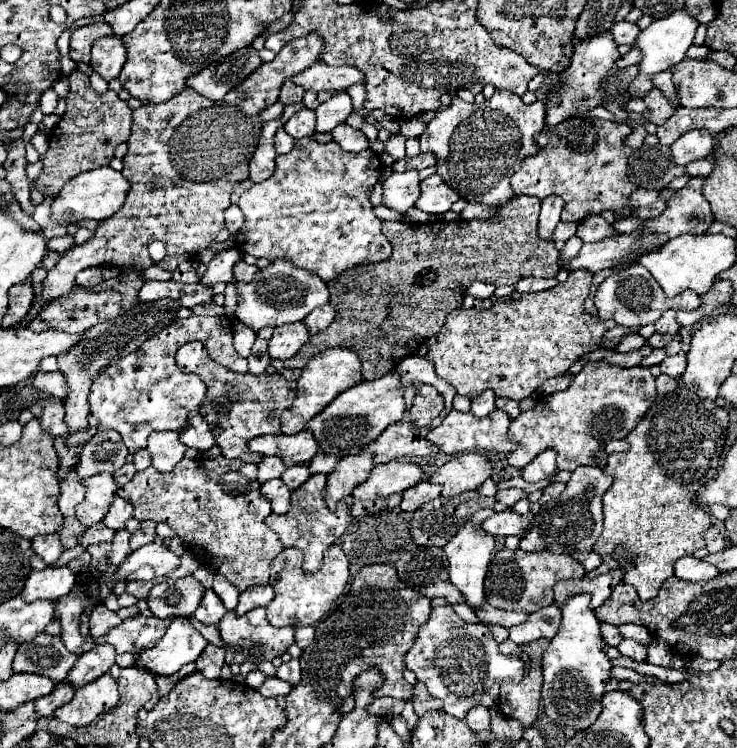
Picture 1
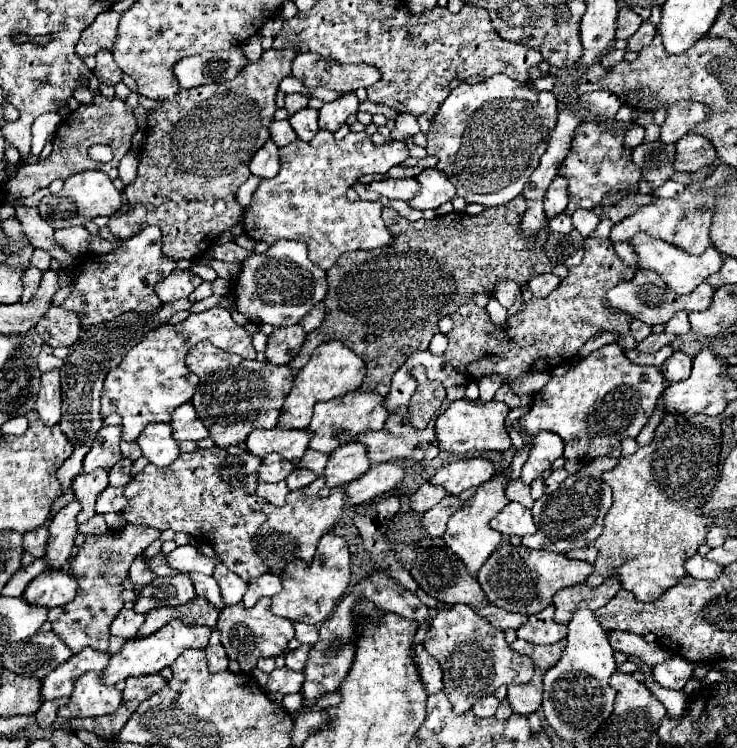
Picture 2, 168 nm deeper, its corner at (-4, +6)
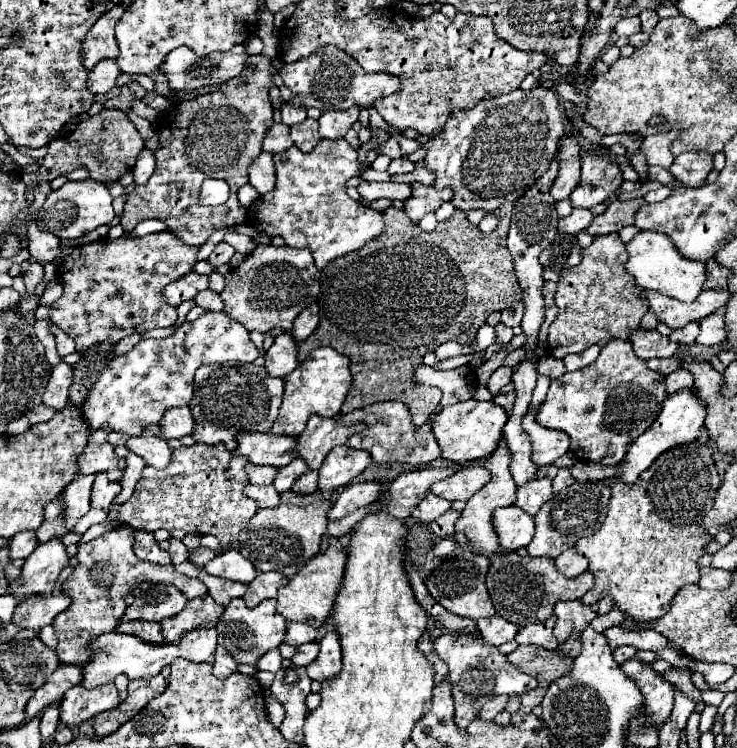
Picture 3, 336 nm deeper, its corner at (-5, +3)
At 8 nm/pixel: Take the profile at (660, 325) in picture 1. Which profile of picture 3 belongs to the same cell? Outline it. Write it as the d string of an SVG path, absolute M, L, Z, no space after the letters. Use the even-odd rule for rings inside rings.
M692 321L692 323L688 323L686 327L676 329L676 331L670 333L670 339L676 341L676 343L682 343L682 345L694 343L696 337L698 337L698 323L696 323L696 321Z

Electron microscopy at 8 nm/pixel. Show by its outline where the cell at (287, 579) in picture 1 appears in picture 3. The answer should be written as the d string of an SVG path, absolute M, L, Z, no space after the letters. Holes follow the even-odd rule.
M332 537L328 539L328 549L324 553L308 559L308 563L304 563L304 567L284 587L280 587L276 595L278 601L276 611L284 615L286 621L298 621L310 627L322 627L334 609L334 599L344 579L344 569L346 569L346 551L340 545L340 541Z

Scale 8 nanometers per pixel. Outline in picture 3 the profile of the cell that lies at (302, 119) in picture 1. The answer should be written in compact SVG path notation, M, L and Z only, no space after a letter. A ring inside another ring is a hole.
M306 119L304 123L296 123L290 129L290 137L300 151L304 151L304 153L312 151L312 147L316 147L316 143L320 141L318 121L316 119Z

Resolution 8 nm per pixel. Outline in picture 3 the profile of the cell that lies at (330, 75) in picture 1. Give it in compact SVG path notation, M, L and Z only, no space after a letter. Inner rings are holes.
M320 47L306 59L284 65L280 77L294 93L292 103L302 107L318 107L320 111L340 111L354 105L368 107L378 97L386 97L398 89L398 77L390 73L366 73L350 55L336 47Z

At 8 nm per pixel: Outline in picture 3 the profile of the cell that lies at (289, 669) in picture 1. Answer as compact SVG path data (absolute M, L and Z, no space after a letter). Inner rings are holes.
M308 643L308 645L300 645L296 649L296 655L292 657L292 665L294 667L306 667L310 665L318 655L318 643Z

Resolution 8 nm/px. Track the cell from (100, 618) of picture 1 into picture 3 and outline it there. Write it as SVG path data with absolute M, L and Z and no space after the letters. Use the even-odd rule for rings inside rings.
M124 621L116 627L118 633L130 633L136 635L148 643L164 643L164 637L160 633L160 623L152 623L152 621Z

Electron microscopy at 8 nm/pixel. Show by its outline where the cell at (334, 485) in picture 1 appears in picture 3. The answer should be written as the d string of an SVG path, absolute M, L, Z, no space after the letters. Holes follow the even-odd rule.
M346 445L334 447L320 467L318 489L322 493L330 493L348 485L354 477L358 477L370 465L370 461L372 459L368 451L358 451Z

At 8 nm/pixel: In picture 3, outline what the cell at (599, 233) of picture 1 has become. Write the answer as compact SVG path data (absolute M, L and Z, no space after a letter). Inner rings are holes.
M574 209L566 219L560 219L558 231L568 235L578 235L580 231L586 231L592 223L592 213L588 209Z

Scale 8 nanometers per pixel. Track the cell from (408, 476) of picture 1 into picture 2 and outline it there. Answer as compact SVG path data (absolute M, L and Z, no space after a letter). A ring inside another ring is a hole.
M387 462L387 464L373 464L367 472L367 476L355 480L355 484L347 484L345 494L351 506L363 504L387 490L393 490L401 484L401 480L405 478L405 470L401 466L397 466L395 462Z

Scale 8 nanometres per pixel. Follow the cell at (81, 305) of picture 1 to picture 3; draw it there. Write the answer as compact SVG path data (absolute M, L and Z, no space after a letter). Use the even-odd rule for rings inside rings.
M50 323L50 327L52 327L52 333L54 333L54 337L56 337L56 347L58 347L58 353L64 357L64 355L70 355L70 353L74 353L76 349L74 349L74 339L72 337L68 337L60 327L56 327L54 323Z

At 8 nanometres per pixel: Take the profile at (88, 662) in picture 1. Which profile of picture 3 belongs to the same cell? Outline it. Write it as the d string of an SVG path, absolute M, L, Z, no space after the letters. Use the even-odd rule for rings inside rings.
M60 665L50 677L48 681L36 689L34 697L28 701L26 705L26 719L36 717L44 707L52 705L54 701L60 701L64 697L64 693L78 685L82 681L82 667L72 667L72 665Z

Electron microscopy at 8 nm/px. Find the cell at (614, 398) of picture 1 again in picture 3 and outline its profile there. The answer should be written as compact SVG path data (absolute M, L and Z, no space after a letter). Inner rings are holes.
M614 339L600 351L592 365L566 373L550 383L548 395L538 409L536 423L568 433L574 457L600 465L618 465L630 443L656 421L664 399L664 375L650 371L646 363L634 355L630 341Z

